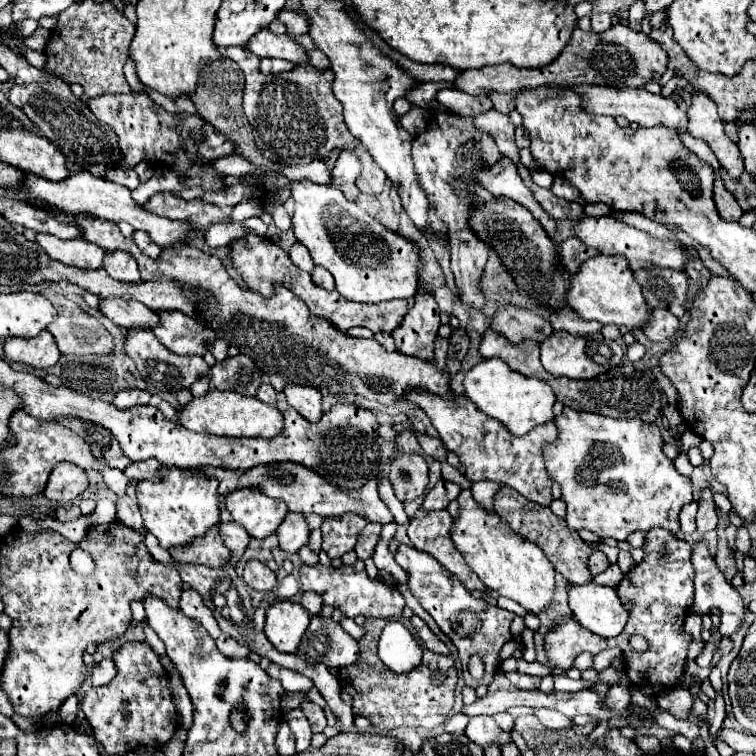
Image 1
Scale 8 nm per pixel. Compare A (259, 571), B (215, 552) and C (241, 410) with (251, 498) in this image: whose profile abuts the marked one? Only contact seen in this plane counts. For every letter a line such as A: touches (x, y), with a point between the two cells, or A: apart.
A: apart
B: apart
C: apart

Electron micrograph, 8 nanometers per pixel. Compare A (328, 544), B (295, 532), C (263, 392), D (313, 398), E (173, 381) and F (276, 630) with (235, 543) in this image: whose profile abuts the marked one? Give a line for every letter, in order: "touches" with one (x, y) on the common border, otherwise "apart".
A: apart
B: apart
C: apart
D: apart
E: apart
F: apart

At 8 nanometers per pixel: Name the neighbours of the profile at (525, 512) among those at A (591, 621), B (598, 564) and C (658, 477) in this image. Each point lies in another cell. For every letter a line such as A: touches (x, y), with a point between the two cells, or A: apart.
A: touches (582, 583)
B: touches (587, 563)
C: touches (569, 527)

